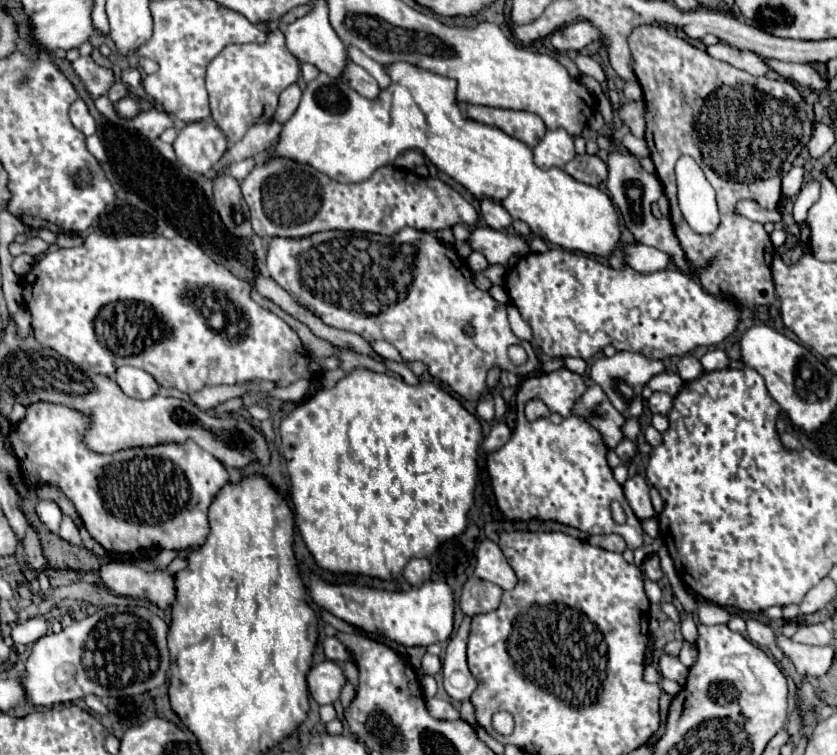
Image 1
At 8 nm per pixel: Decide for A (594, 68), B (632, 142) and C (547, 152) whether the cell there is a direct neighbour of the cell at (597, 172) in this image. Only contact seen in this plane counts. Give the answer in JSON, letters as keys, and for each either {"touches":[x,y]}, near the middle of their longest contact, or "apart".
{"A":"apart","B":"apart","C":{"touches":[569,161]}}

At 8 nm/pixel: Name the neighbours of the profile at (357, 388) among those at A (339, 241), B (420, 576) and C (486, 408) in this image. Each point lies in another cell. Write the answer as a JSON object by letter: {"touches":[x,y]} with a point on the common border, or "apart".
{"A":{"touches":[437,381]},"B":{"touches":[412,557]},"C":{"touches":[479,418]}}

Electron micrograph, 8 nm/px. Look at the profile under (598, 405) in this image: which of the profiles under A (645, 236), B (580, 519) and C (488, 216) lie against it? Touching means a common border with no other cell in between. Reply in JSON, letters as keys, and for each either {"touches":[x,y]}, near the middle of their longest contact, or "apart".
{"A":"apart","B":{"touches":[583,416]},"C":"apart"}

